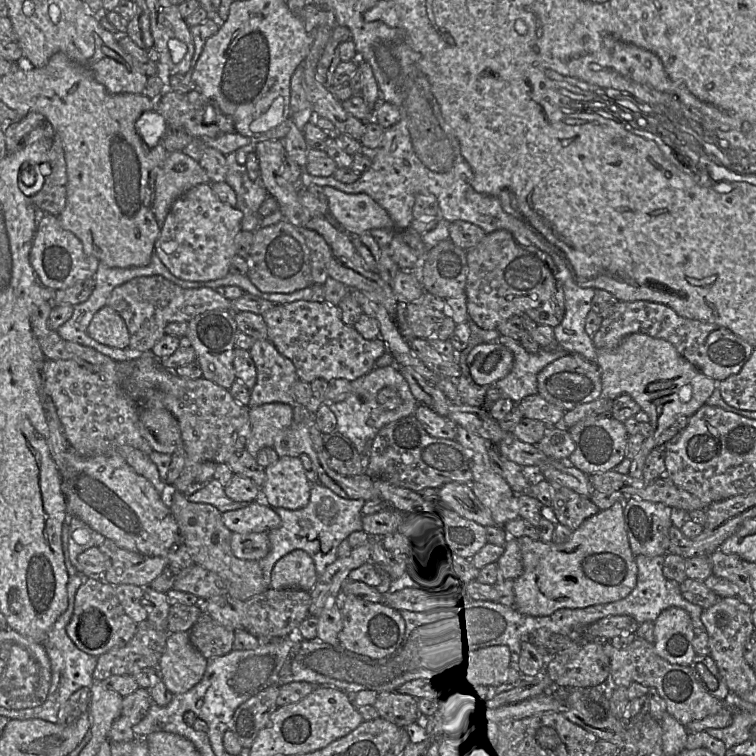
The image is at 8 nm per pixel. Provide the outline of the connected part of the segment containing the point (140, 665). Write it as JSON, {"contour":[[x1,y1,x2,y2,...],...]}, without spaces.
{"contour":[[147,620,138,623,135,635,125,646,111,649,97,657,94,681,102,682,112,675,134,676,144,668,158,668,169,634,157,631]]}

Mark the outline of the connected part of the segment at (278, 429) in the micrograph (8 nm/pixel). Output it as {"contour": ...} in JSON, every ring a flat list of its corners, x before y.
{"contour":[[266,403,248,409,248,433,245,449,256,457,264,447,272,447,275,438,293,422,293,408,285,403]]}

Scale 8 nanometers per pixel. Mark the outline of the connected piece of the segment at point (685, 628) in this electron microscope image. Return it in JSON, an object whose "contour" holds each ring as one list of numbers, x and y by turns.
{"contour":[[670,607,662,611,654,621,655,652,671,664,690,666,697,655,693,648,693,639,696,635,690,615,679,607]]}

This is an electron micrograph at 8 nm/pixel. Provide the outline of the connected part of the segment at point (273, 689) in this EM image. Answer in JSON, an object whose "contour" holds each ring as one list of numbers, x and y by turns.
{"contour":[[272,685,242,703,234,712,229,729,242,747,249,748,259,731,267,724,271,714,278,708,280,686]]}

